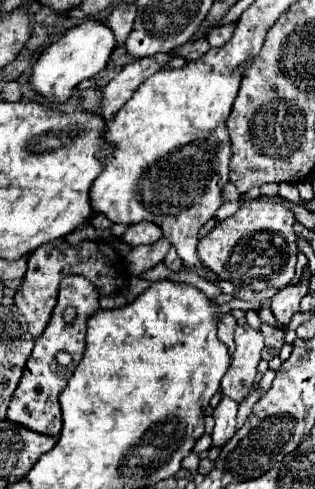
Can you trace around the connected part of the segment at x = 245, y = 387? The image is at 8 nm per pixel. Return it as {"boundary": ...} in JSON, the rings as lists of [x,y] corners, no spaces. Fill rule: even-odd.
{"boundary":[[[238,325],[234,329],[234,343],[236,349],[232,365],[222,379],[222,393],[232,401],[242,403],[252,391],[264,339],[260,337],[260,331],[254,331],[250,325]]]}

